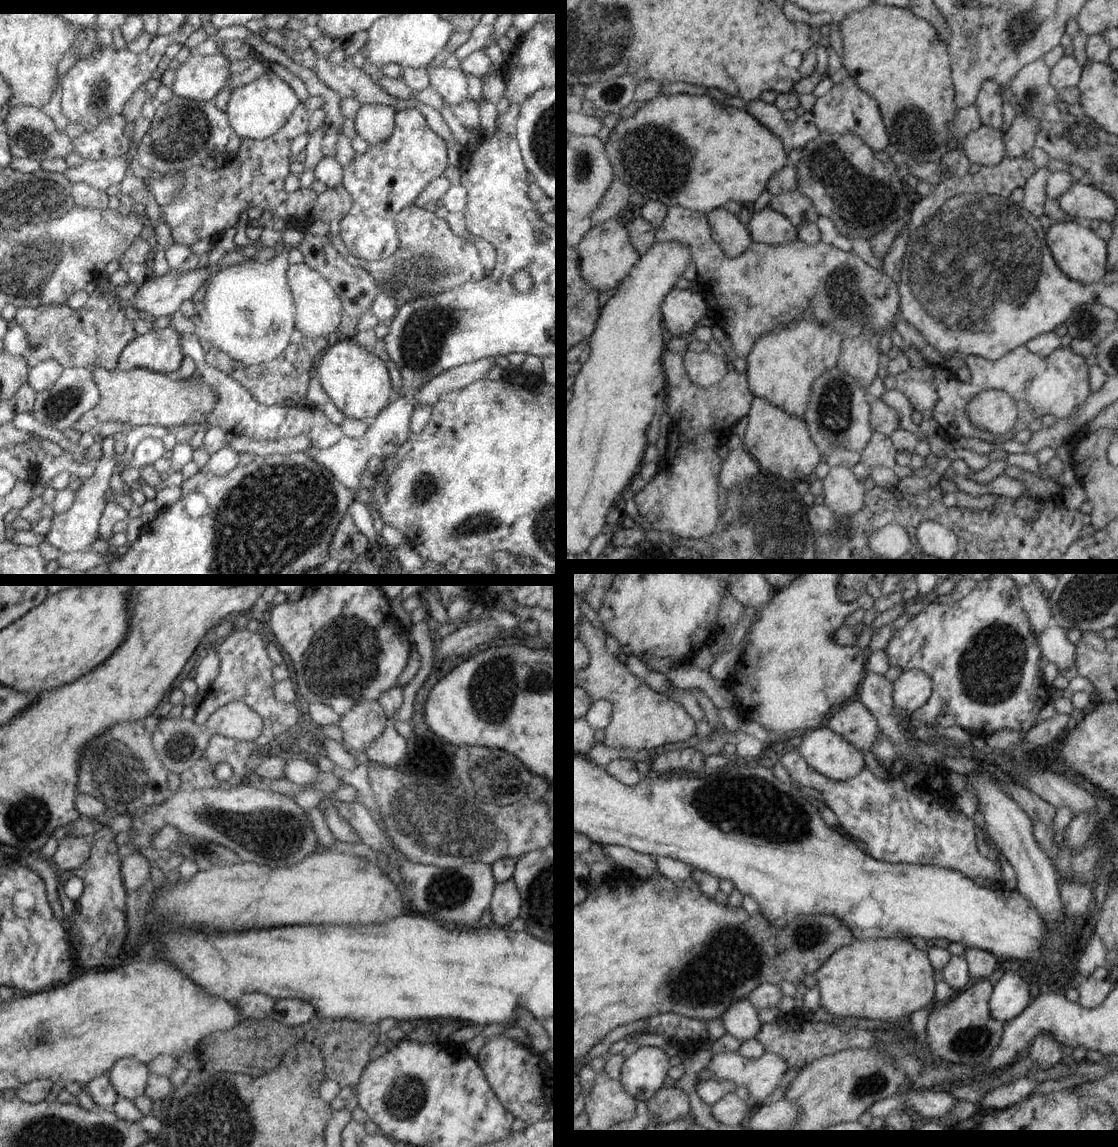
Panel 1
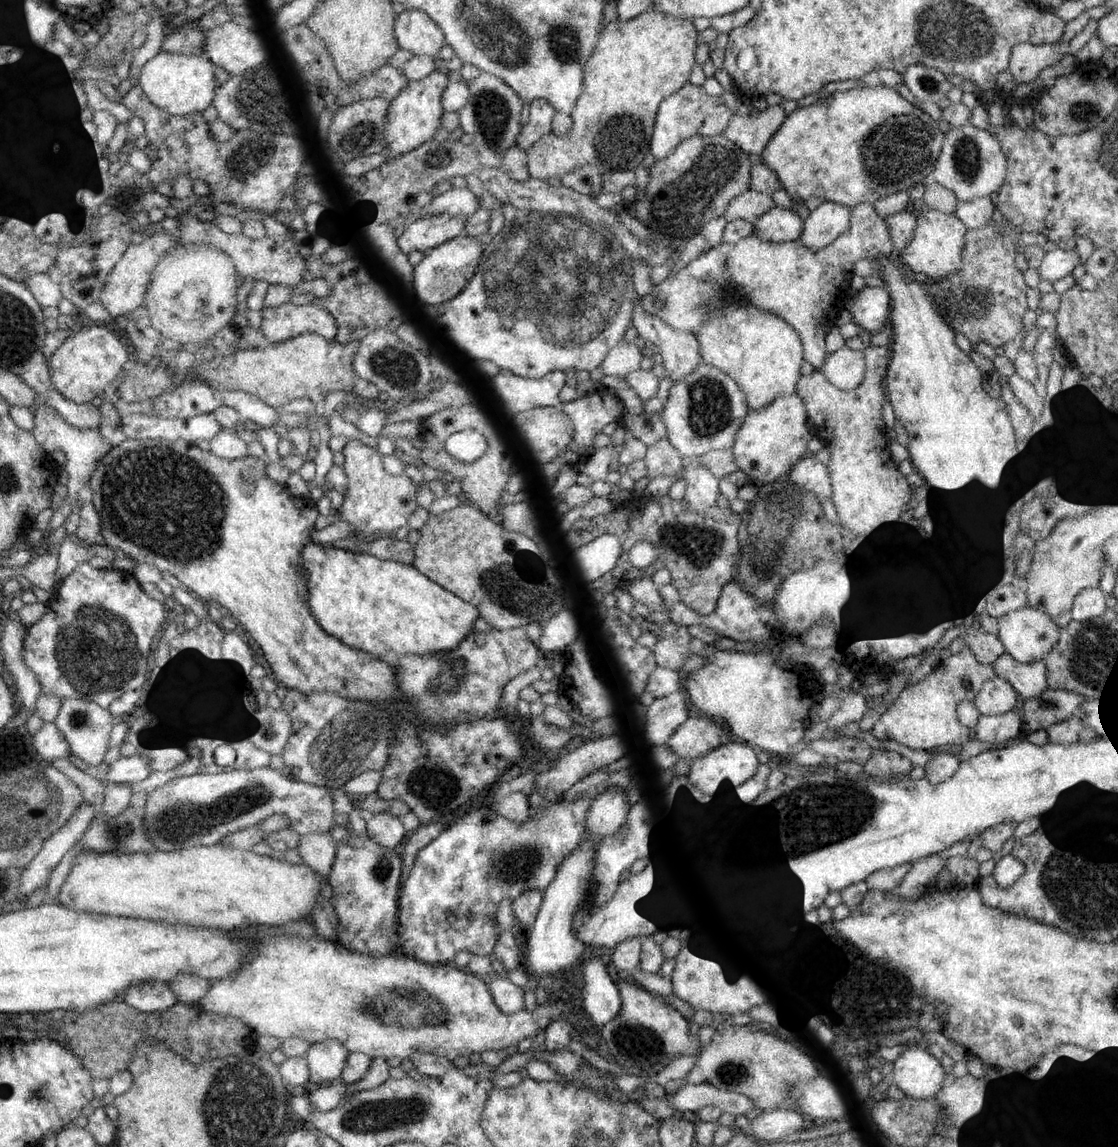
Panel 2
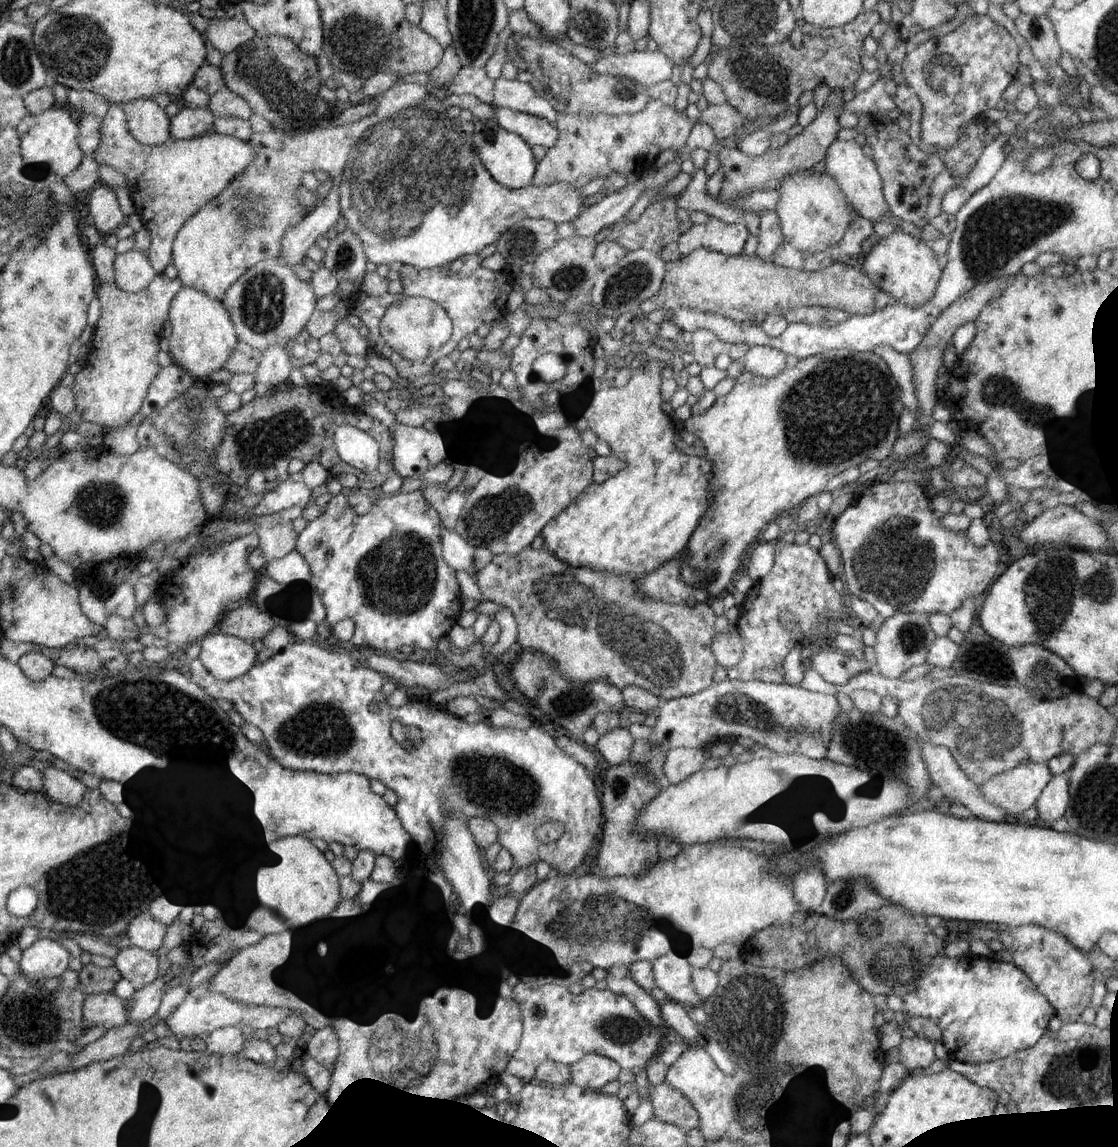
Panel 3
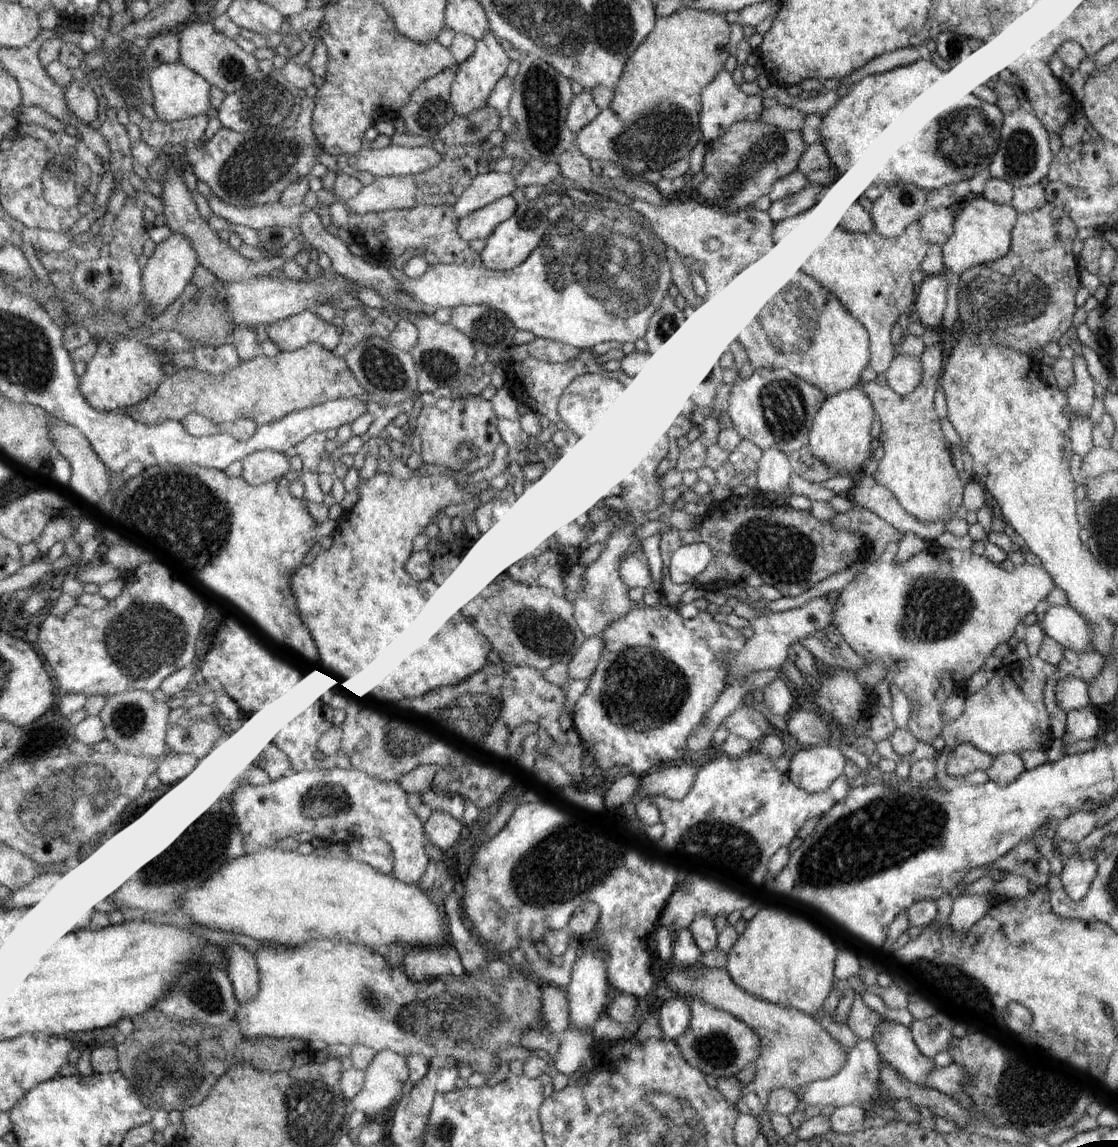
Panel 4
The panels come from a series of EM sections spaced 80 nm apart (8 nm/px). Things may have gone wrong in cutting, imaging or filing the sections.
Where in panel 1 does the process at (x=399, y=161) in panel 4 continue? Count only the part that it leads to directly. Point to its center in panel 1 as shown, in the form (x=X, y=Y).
(x=100, y=175)

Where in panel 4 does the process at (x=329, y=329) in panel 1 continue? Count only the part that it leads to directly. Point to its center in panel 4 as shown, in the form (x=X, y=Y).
(x=169, y=268)

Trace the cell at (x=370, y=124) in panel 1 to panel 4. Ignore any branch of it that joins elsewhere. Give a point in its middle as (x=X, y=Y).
(x=80, y=101)

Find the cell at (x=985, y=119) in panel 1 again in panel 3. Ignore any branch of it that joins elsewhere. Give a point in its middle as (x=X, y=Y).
(x=434, y=21)

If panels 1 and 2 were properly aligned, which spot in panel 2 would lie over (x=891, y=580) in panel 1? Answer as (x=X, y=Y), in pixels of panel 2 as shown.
(x=651, y=599)

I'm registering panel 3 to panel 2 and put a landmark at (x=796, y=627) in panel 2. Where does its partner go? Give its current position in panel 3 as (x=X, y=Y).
(x=171, y=524)

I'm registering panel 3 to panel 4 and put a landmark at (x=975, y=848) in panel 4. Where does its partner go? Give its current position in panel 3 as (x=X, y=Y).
(x=67, y=738)

